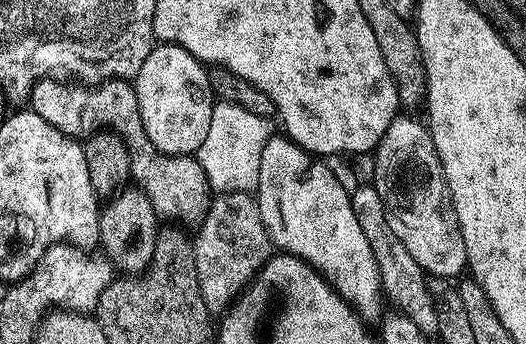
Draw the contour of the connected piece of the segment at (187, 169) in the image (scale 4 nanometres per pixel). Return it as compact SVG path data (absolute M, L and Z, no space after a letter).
M42 77L31 88L29 109L30 112L41 115L45 123L57 127L57 131L67 137L79 139L100 129L110 129L121 135L121 139L125 139L125 147L129 147L131 152L130 180L142 189L160 218L176 217L179 220L176 222L179 223L195 223L207 213L213 200L213 190L205 179L198 160L191 155L165 155L157 151L153 143L149 143L149 135L145 135L141 123L135 87L130 80L108 79L98 83L76 83L71 79Z

